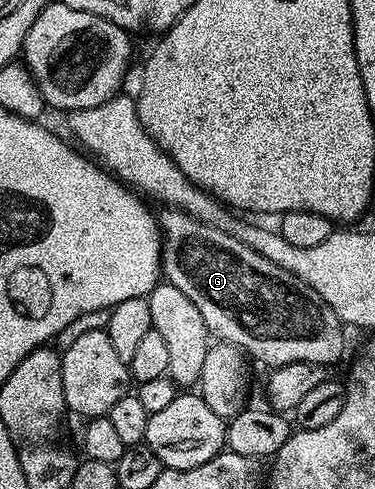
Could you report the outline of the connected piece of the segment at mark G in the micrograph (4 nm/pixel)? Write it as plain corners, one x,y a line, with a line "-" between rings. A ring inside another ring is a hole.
162,209
159,225
164,281
187,295
222,343
237,346
250,359
258,358
269,368
292,362
328,367
329,362
340,360
346,333
342,320
303,280
279,264
271,264
267,256
259,256
235,236
219,232
219,228
211,228
211,224
203,224
181,210

